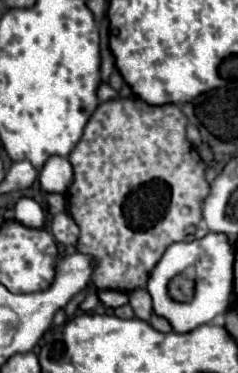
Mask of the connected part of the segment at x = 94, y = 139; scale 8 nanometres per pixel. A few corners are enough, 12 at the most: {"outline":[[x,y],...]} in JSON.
{"outline":[[100,102],[68,160],[92,284],[144,288],[202,220],[176,104]]}

